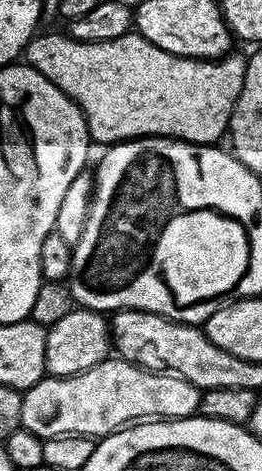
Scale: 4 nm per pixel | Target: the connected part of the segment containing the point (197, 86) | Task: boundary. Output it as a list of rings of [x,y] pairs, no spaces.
[[[130,31],[124,37],[111,39],[107,43],[83,43],[66,35],[64,32],[61,33],[35,35],[25,46],[23,57],[26,64],[31,65],[33,69],[38,70],[49,81],[55,83],[81,108],[81,114],[85,116],[85,126],[89,129],[90,138],[94,142],[116,143],[119,141],[132,141],[134,137],[175,137],[178,141],[191,141],[194,145],[212,145],[220,142],[220,137],[222,140],[226,136],[231,111],[235,107],[235,99],[239,99],[239,91],[243,87],[246,63],[244,56],[233,57],[234,55],[226,55],[216,61],[195,61],[191,57],[176,57],[159,47],[155,47],[155,43],[143,39],[141,34],[136,31]]]

